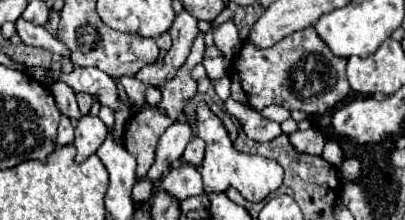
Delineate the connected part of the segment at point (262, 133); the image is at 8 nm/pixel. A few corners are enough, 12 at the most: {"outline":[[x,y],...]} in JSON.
{"outline":[[232,96],[228,114],[242,122],[254,142],[272,142],[282,134],[278,122],[244,108]]}

